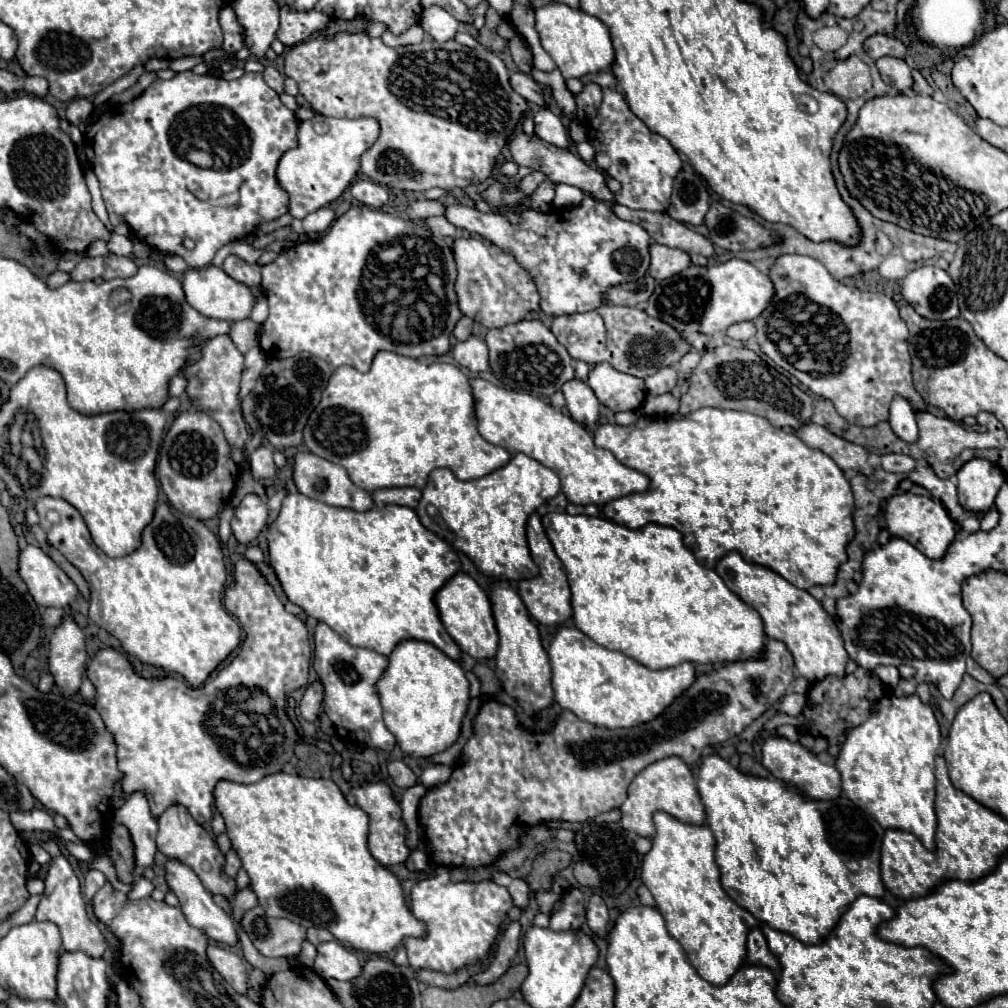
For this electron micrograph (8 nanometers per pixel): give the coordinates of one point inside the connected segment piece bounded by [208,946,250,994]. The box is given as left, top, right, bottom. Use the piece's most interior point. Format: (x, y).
(229, 965)

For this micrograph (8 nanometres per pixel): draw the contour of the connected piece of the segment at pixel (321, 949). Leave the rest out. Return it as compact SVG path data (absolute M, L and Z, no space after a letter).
M324 942L318 946L314 972L324 980L354 980L362 972L360 960L338 942Z

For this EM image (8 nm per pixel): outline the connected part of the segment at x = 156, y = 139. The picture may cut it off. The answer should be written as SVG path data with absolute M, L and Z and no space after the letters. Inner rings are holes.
M180 72L176 74L174 78L170 80L156 80L152 82L146 92L142 96L138 96L136 100L128 102L128 104L122 104L120 106L120 112L106 112L98 118L98 122L90 128L90 132L86 134L86 154L88 158L92 160L94 164L94 174L98 176L100 180L100 188L102 188L102 196L104 196L104 202L106 202L106 208L110 212L116 212L120 214L132 228L134 236L140 240L140 242L146 242L150 248L154 250L160 250L162 254L176 254L176 256L182 256L186 260L186 264L190 268L206 268L216 250L220 250L224 244L228 242L234 242L234 240L240 240L240 238L246 238L248 234L252 234L256 230L256 226L260 222L270 222L270 220L276 220L280 218L282 214L288 212L288 192L284 192L284 188L278 184L276 180L276 168L278 168L278 160L284 152L292 150L298 146L298 120L294 116L294 112L290 112L278 98L278 94L262 80L262 74L254 74L254 72L246 72L242 78L238 80L224 80L224 78L216 78L216 76L210 76L210 74L194 74L194 72ZM226 112L232 112L232 118L226 114ZM196 150L202 150L202 152L208 152L208 158L214 158L212 166L210 168L204 168L204 166L198 166L190 160L190 152L196 152ZM184 238L192 238L196 242L196 248L194 250L186 250L182 248L182 240Z

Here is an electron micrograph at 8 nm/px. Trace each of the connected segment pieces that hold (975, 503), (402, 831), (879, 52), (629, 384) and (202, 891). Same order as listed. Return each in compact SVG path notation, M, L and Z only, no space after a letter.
M984 458L968 460L956 472L956 478L960 504L974 514L984 514L990 510L1000 486L1004 484L1002 470Z
M374 782L374 784L368 784L368 786L352 788L350 794L346 796L346 800L350 804L362 808L370 816L370 838L368 838L368 846L370 846L372 856L378 862L382 862L386 866L396 866L396 864L402 864L412 854L412 850L406 844L408 830L406 830L406 824L402 820L402 808L396 802L396 798L392 794L392 788L386 782Z
M874 34L864 42L864 50L868 52L868 56L872 60L878 60L882 56L892 56L892 58L904 58L906 56L906 46L894 38L894 36L886 36L886 34Z
M598 364L590 370L588 386L596 398L612 412L638 410L646 398L644 380L618 372L610 364Z
M168 860L168 864L166 864L166 882L168 882L170 890L178 896L180 908L182 908L186 920L194 928L200 928L200 932L204 932L210 940L216 940L216 942L226 944L226 946L234 946L238 942L238 934L236 934L232 916L226 914L220 906L214 904L214 900L208 894L208 890L202 886L202 882L198 880L198 876L186 864L182 864L178 860Z

